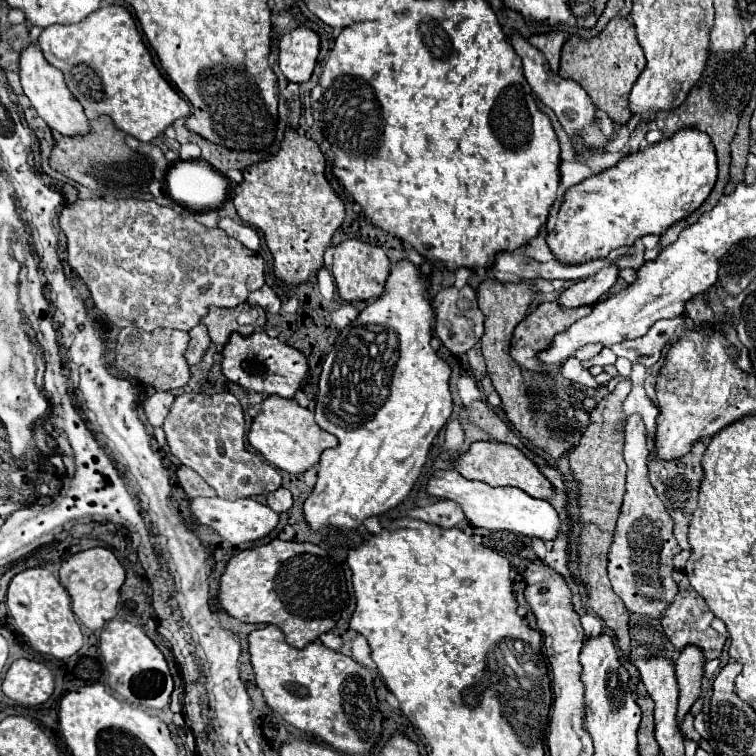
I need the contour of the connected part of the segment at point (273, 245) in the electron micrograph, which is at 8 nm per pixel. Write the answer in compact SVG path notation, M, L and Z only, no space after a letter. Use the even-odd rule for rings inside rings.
M286 131L282 149L264 163L248 167L244 183L236 187L234 207L238 217L264 231L266 245L274 257L274 273L288 287L300 287L324 267L324 251L332 235L340 229L346 207L342 197L330 187L326 159L316 141Z

